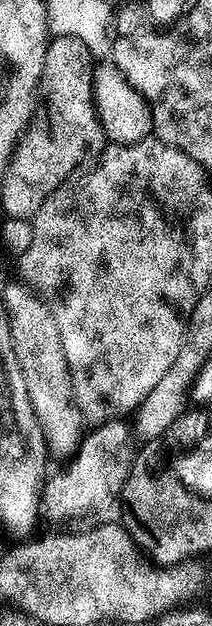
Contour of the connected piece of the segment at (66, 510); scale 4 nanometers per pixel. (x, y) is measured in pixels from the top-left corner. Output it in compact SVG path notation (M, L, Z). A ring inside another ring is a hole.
M116 419L94 426L80 441L79 450L69 463L72 466L65 473L52 472L46 478L41 502L46 516L48 513L55 521L67 521L89 509L99 513L102 509L109 508L114 501L118 502L123 485L131 474L131 441L133 442L133 433L126 420Z

